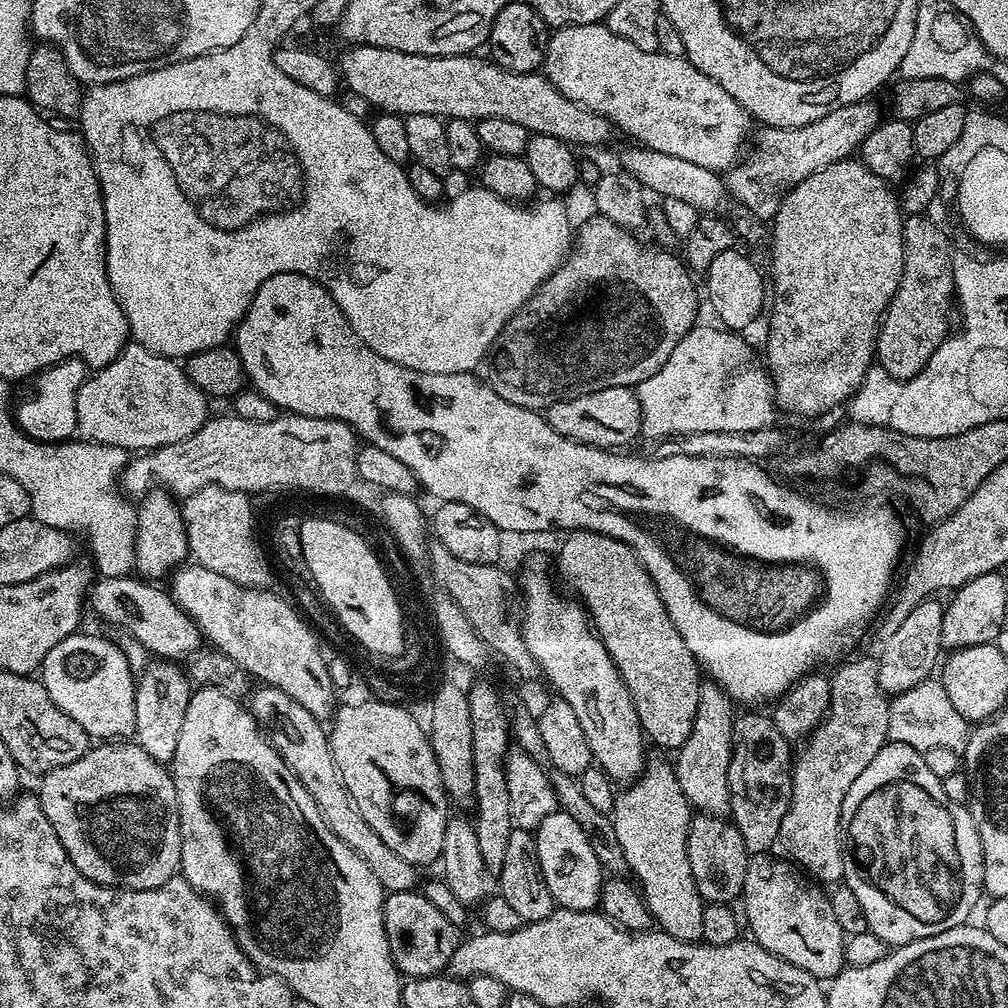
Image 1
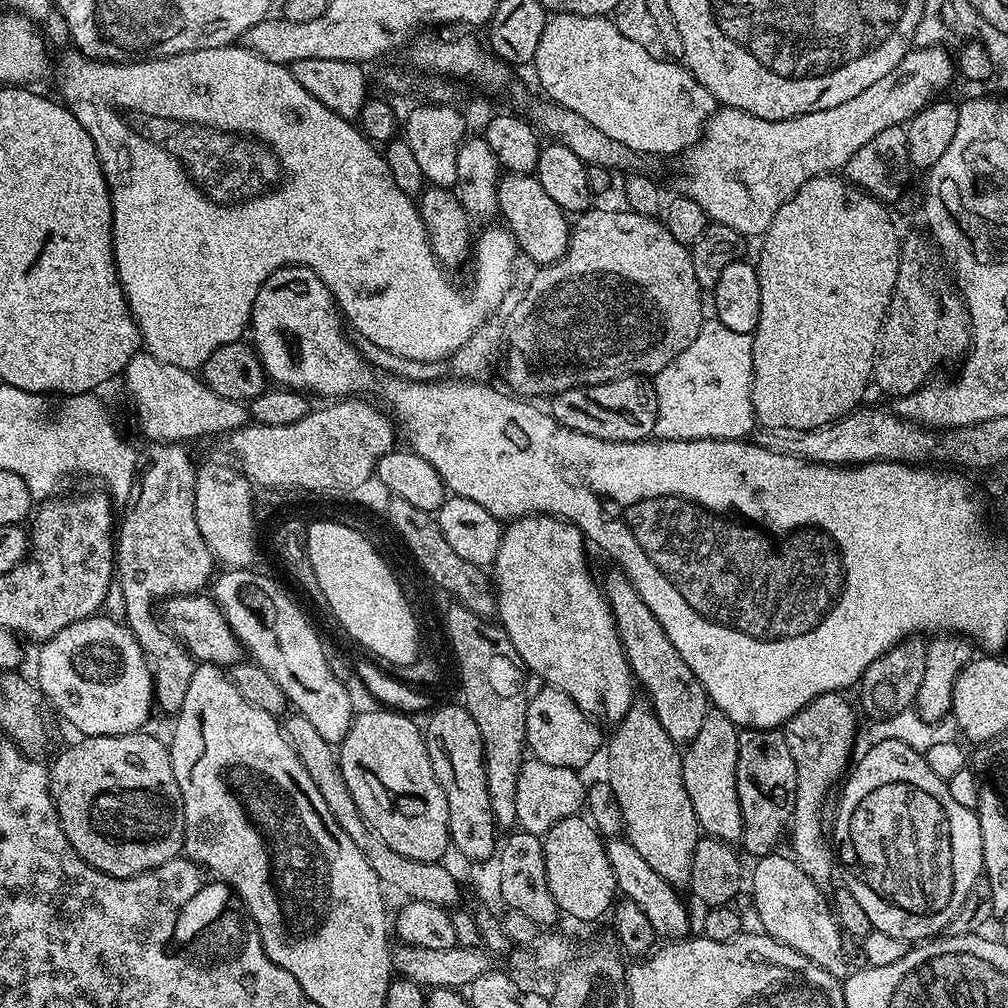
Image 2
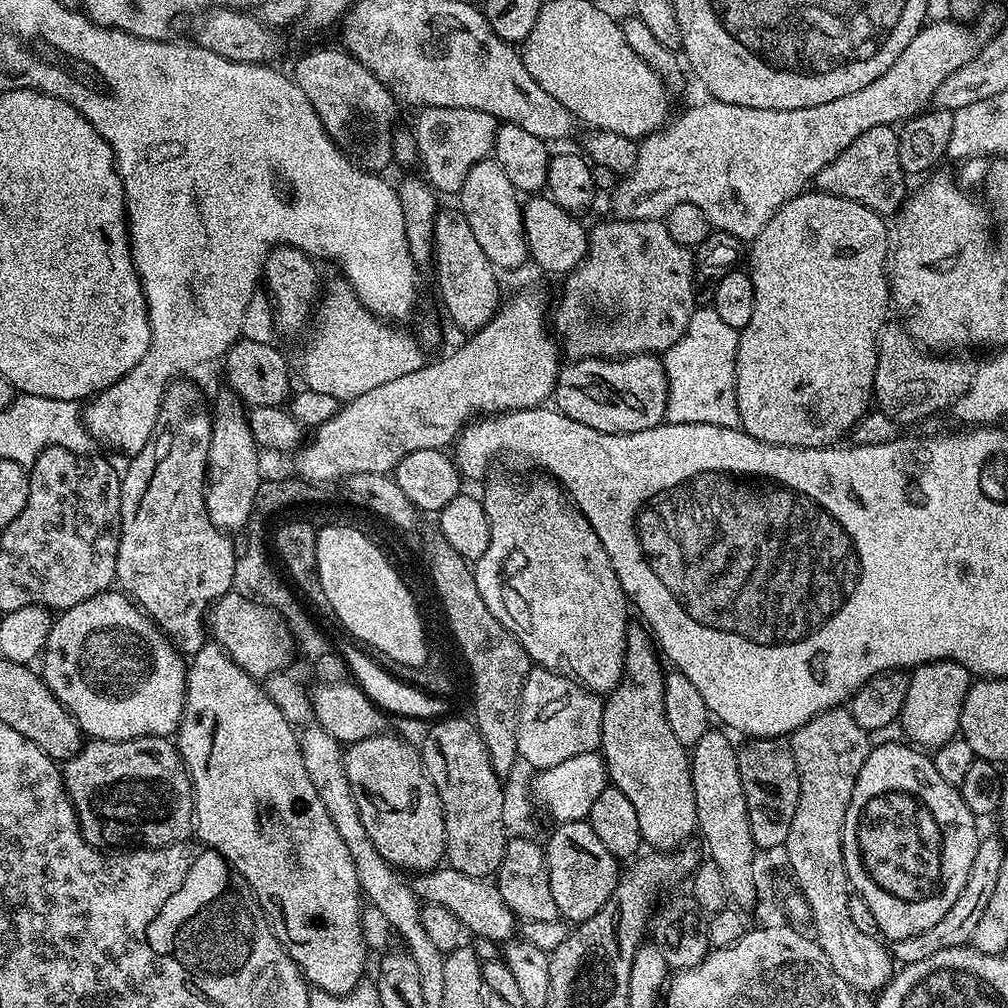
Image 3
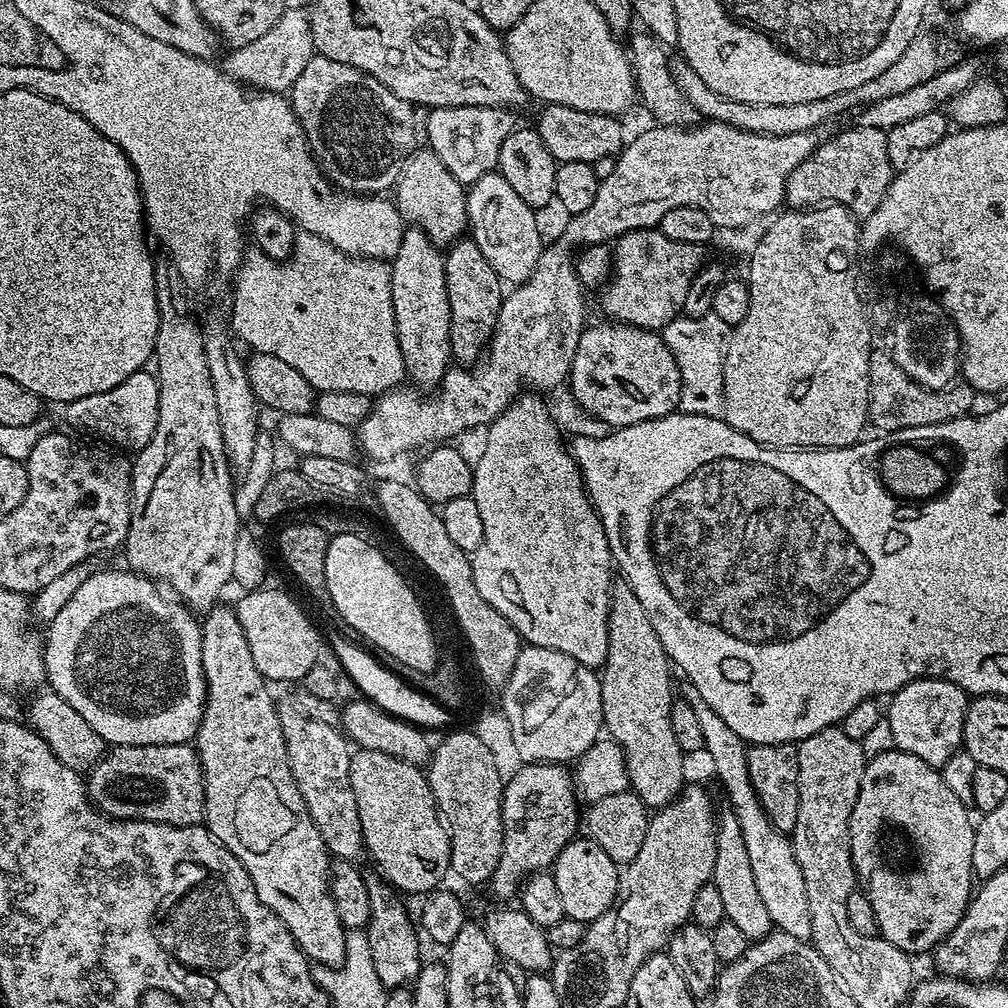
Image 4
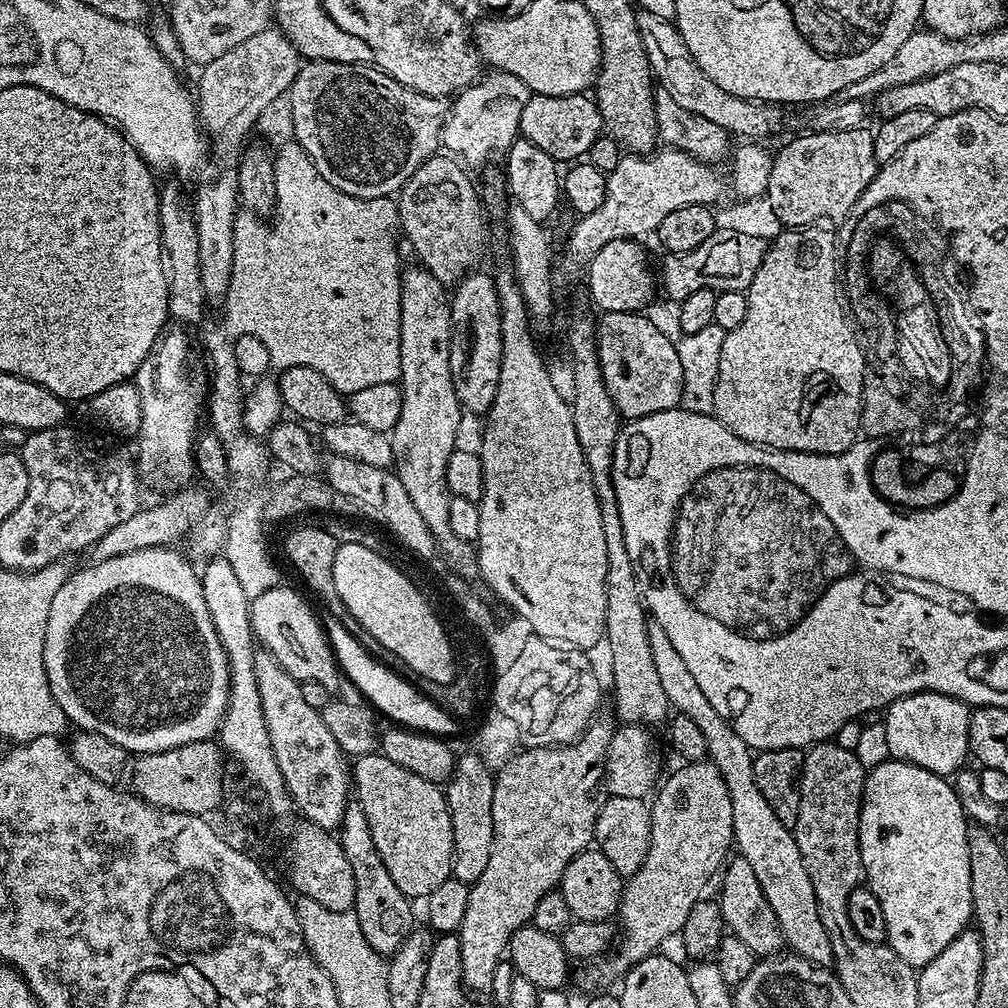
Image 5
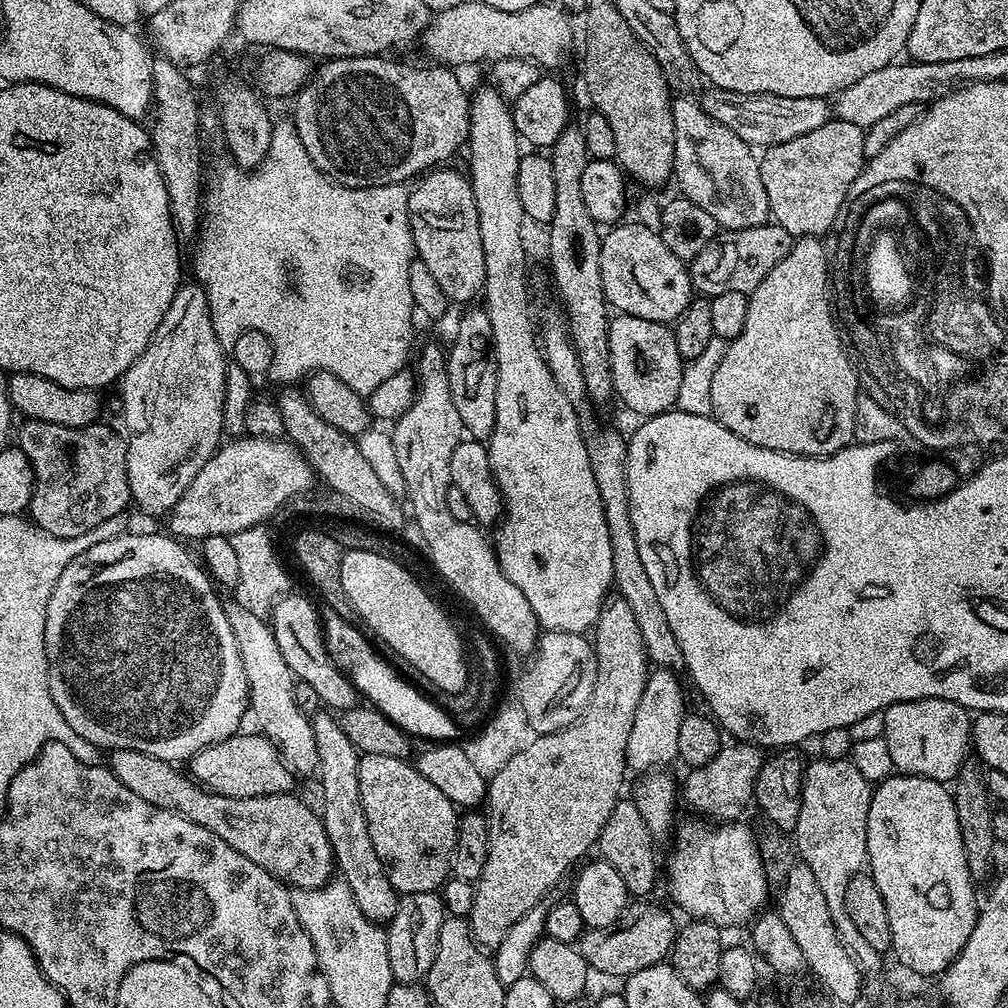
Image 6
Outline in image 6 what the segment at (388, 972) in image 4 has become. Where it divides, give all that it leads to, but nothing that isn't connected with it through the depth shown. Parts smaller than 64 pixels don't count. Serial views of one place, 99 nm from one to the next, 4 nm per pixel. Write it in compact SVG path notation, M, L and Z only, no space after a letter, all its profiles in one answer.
M320 710L322 712L312 712L310 719L314 730L314 746L317 750L316 763L318 765L318 775L320 774L320 808L318 804L318 815L320 821L324 823L326 838L330 838L332 847L332 859L339 875L342 877L348 889L354 894L354 902L358 902L358 910L367 920L373 922L388 922L396 912L398 893L388 880L388 874L384 870L374 844L368 834L368 827L364 818L364 811L360 806L360 791L358 790L358 766L360 765L361 753L357 752L356 747L342 734L339 719L331 711Z

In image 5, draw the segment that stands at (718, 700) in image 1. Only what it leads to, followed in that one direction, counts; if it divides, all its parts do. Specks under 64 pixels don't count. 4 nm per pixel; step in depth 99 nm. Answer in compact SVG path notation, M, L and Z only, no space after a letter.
M739 854L733 855L723 865L719 880L718 903L722 910L725 929L731 935L737 936L750 950L754 950L757 958L783 953L786 941L782 934L782 926L778 918L774 918L774 910L770 910L770 902L766 902L766 894L762 894L762 886L758 886L758 878L754 878L750 862L746 862L746 858L742 858Z

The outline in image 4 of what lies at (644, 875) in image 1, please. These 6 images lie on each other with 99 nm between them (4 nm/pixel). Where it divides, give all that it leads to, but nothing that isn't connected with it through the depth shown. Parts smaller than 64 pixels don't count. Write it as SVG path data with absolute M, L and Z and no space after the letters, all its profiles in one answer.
M623 578L613 579L608 607L608 653L599 673L604 728L607 735L615 740L618 746L622 746L631 791L636 792L638 798L642 798L649 810L666 807L683 790L686 783L686 753L674 739L674 726L670 726L670 710L674 703L672 672L674 673L673 665L662 642L658 642L658 634L654 630L654 622L650 622L650 614L646 614L642 602L638 602L638 594L634 594L632 587Z

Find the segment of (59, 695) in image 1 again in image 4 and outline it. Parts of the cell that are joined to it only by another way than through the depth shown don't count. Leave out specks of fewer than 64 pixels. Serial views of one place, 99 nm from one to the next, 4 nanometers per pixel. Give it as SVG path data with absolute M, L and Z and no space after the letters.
M94 571L92 576L86 578L82 586L74 591L73 597L58 612L58 616L46 624L48 637L45 635L42 643L44 646L44 674L47 683L50 685L51 691L56 692L62 698L66 698L66 702L70 702L70 706L74 706L74 710L78 710L78 714L82 714L82 718L86 718L86 722L90 722L90 726L94 726L94 730L98 730L98 734L103 738L105 745L133 744L134 746L146 746L147 744L189 743L200 728L200 719L204 713L204 700L208 696L208 687L204 681L204 671L202 670L201 621L197 619L192 609L181 603L179 599L167 600L159 592L161 589L158 587L157 581L149 580L147 576L142 576L138 572L123 571Z

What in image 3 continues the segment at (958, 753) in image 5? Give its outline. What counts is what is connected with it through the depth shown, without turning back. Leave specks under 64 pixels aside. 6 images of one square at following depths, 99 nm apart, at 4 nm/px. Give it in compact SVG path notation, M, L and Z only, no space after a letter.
M935 660L911 669L905 701L902 702L898 719L905 737L924 750L935 750L943 744L953 743L960 730L964 699L973 683L974 677L966 670L966 666L953 660Z

